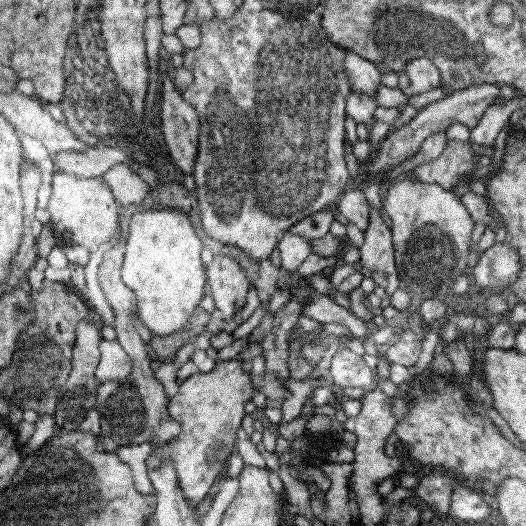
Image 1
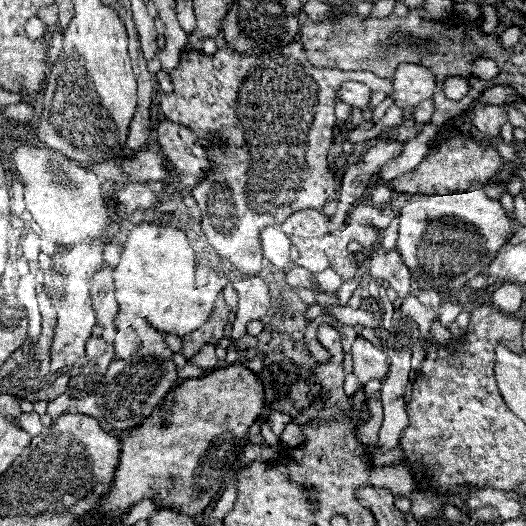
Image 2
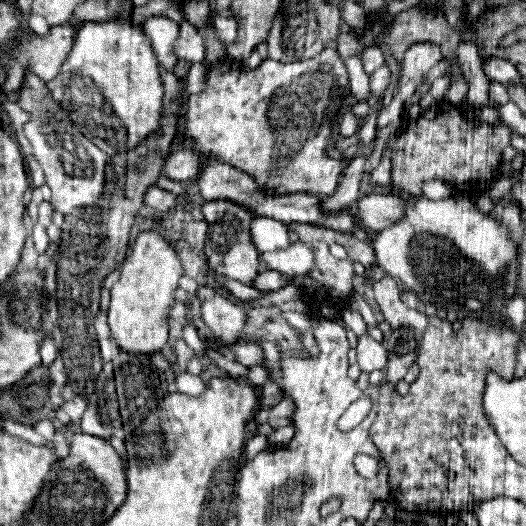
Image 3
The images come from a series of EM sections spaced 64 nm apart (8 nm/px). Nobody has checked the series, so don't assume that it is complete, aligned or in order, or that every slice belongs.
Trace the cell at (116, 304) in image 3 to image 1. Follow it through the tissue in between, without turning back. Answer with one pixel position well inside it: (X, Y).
(163, 268)

